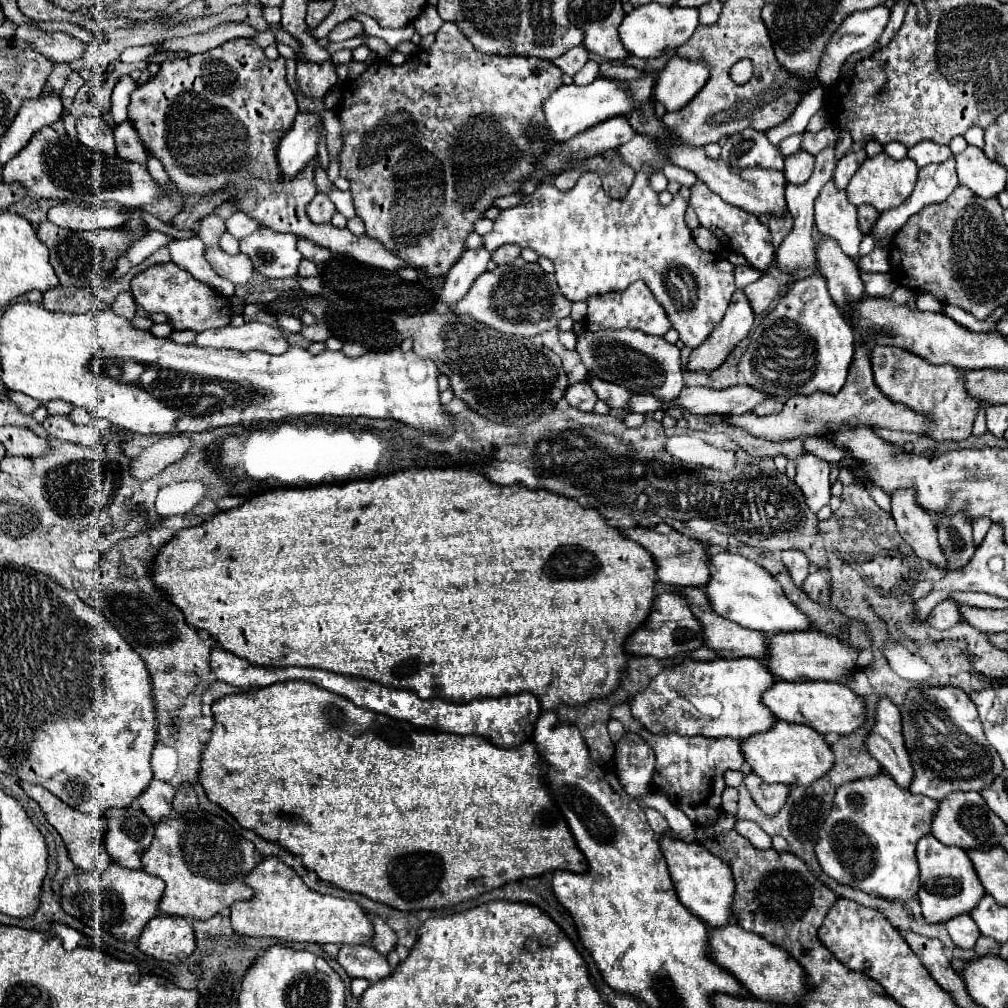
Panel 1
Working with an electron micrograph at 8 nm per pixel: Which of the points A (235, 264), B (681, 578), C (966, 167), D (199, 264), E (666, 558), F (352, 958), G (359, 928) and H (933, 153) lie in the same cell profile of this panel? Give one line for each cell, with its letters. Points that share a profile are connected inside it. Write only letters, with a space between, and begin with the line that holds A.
A
B E
C
D
F
G
H

